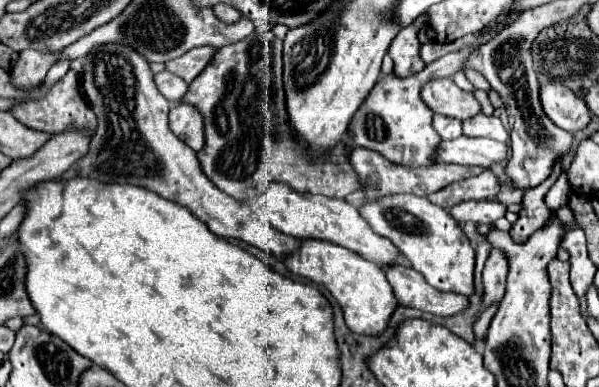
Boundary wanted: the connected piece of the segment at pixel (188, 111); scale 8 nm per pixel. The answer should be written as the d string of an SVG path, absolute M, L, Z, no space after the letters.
M177 104L169 112L169 128L191 150L199 152L203 148L203 140L205 140L203 138L203 120L199 118L199 112L193 106Z

